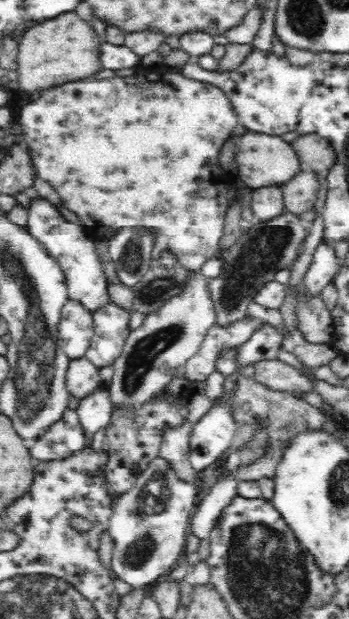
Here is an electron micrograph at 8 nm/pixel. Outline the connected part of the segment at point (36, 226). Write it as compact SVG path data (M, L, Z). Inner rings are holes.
M40 197L39 199L32 199L30 203L27 227L30 234L40 244L46 246L48 254L60 262L60 266L64 269L64 276L68 278L67 286L71 299L79 301L92 312L100 309L100 305L104 305L106 301L109 301L107 289L109 283L103 273L103 268L96 252L95 241L85 232L85 226L78 226L66 221L60 215L60 211L56 209L56 205Z

